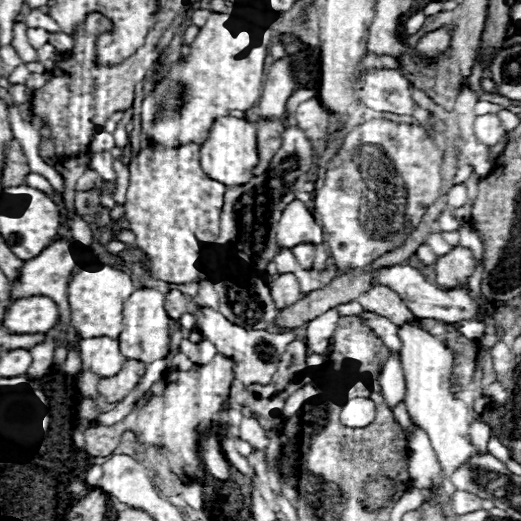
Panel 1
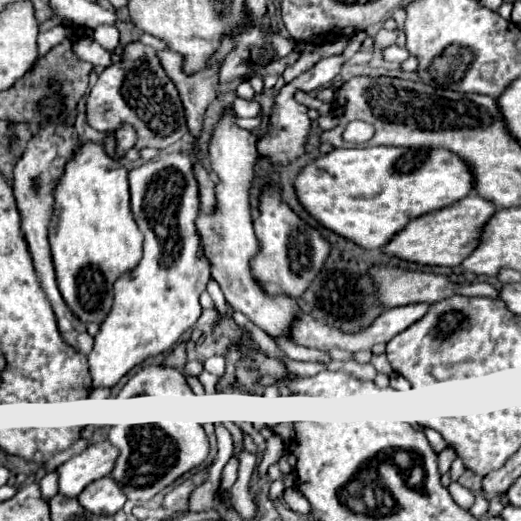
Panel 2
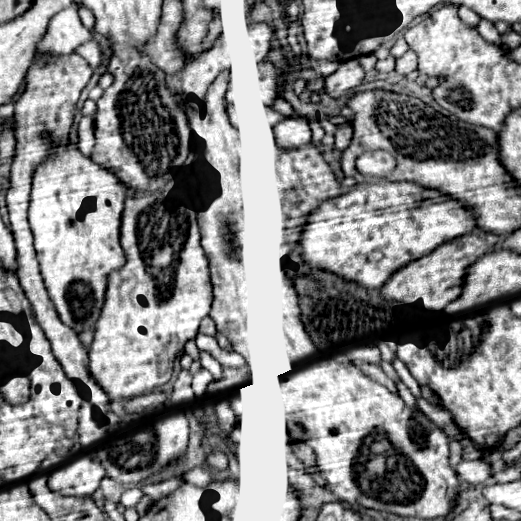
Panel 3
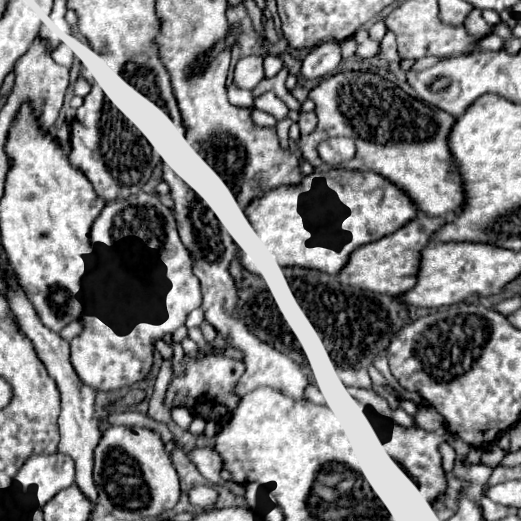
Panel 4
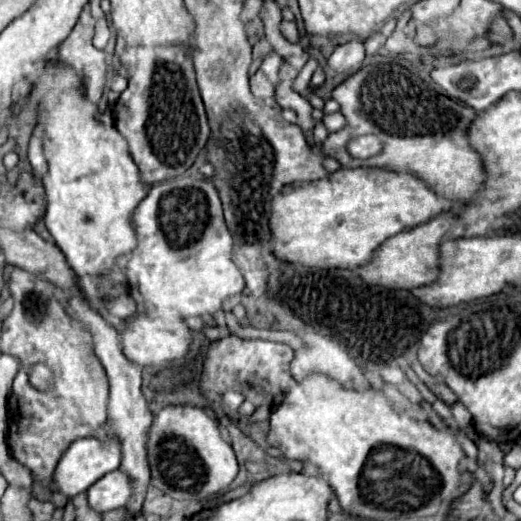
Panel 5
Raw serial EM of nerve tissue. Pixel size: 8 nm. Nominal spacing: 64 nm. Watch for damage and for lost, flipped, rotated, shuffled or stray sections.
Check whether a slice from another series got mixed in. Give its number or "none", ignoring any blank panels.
1

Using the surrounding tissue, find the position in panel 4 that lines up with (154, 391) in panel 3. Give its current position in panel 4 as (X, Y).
(135, 389)

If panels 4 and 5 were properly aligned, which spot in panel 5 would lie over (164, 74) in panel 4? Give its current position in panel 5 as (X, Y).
(190, 72)

